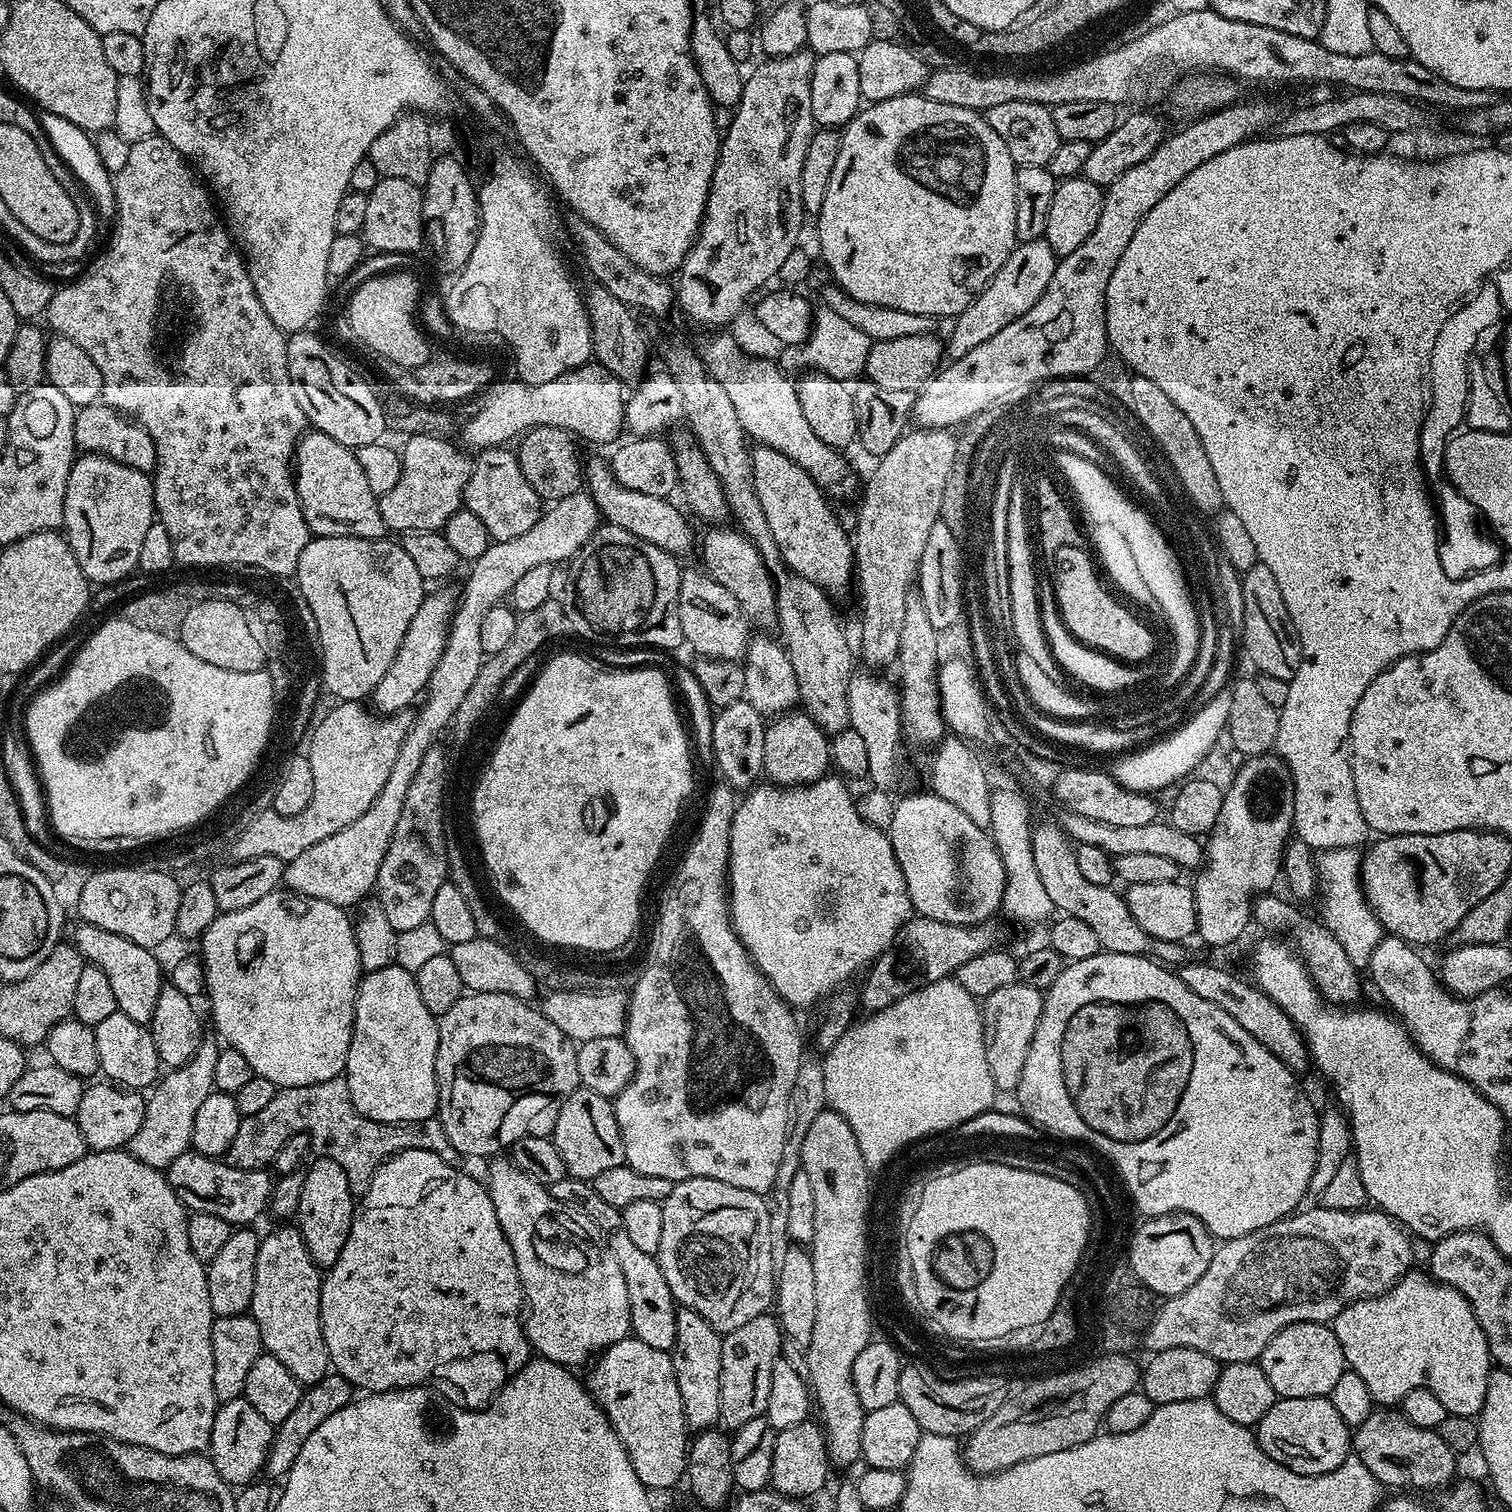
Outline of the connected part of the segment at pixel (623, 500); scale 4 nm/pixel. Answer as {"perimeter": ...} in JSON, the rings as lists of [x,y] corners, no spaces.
{"perimeter":[[[600,456],[584,464],[584,479],[586,491],[592,496],[601,517],[607,523],[618,526],[622,530],[630,530],[638,538],[658,546],[664,552],[681,554],[692,548],[692,532],[688,529],[688,520],[675,508],[671,499],[654,494],[638,494],[638,490],[626,490],[618,482],[611,467]]]}

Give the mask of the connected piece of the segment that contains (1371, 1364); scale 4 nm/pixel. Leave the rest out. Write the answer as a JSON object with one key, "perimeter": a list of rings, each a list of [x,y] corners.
{"perimeter":[[[1409,1270],[1381,1296],[1365,1296],[1347,1304],[1335,1320],[1331,1321],[1332,1332],[1342,1346],[1344,1363],[1366,1382],[1373,1401],[1380,1406],[1399,1405],[1400,1399],[1410,1390],[1425,1388],[1442,1398],[1449,1416],[1479,1417],[1486,1402],[1486,1386],[1494,1370],[1494,1361],[1486,1334],[1474,1314],[1468,1299],[1458,1290],[1433,1280],[1427,1271]]]}

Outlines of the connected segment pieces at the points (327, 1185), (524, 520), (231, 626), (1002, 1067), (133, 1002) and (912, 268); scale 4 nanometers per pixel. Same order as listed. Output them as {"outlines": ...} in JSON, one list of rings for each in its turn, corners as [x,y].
{"outlines":[[[[313,1159],[306,1168],[305,1185],[302,1186],[301,1202],[294,1220],[317,1268],[327,1270],[338,1262],[338,1254],[342,1254],[342,1246],[346,1246],[346,1238],[350,1234],[353,1211],[354,1197],[346,1170],[333,1160]]],[[[508,446],[483,449],[477,455],[480,457],[475,457],[470,482],[464,491],[463,507],[482,518],[482,526],[486,526],[493,541],[518,538],[538,522],[542,513],[540,495],[526,482],[519,455],[510,449]]],[[[235,599],[204,600],[187,611],[178,639],[190,654],[202,658],[202,662],[210,662],[210,666],[222,666],[222,670],[259,672],[265,667],[266,659],[261,643],[254,638],[248,617],[248,612]]],[[[1023,982],[1002,986],[1002,990],[994,990],[994,994],[983,997],[982,1015],[986,1062],[990,1066],[990,1074],[997,1093],[1016,1092],[1016,1076],[1022,1075],[1022,1066],[1026,1064],[1026,1054],[1030,1050],[1034,1030],[1038,1030],[1043,1005],[1044,992],[1039,988],[1031,988]]],[[[83,922],[77,925],[70,937],[71,943],[91,967],[106,974],[110,990],[114,990],[118,1011],[134,1018],[134,1022],[145,1026],[151,1025],[154,1002],[158,1000],[158,994],[166,982],[165,977],[164,980],[160,977],[157,953],[151,948],[143,948],[130,942],[130,938],[122,938],[122,934],[110,934],[110,930],[102,930],[102,926],[90,926]]],[[[909,94],[878,100],[861,107],[856,117],[844,125],[838,150],[838,162],[834,162],[834,174],[830,174],[830,187],[826,189],[826,202],[818,217],[820,223],[820,256],[833,276],[835,287],[850,298],[874,306],[890,306],[894,310],[907,310],[910,314],[926,314],[943,318],[955,318],[976,300],[976,296],[998,274],[1002,262],[1016,247],[1014,230],[1014,178],[1018,165],[1010,158],[1006,142],[998,138],[994,126],[990,126],[987,115],[966,110],[962,106],[946,106],[946,102],[928,100],[923,94]]]]}

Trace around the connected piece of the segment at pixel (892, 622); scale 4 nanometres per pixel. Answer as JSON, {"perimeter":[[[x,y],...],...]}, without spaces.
{"perimeter":[[[917,427],[916,432],[913,430],[905,431],[898,442],[894,442],[894,446],[886,453],[885,456],[879,457],[875,461],[876,469],[872,472],[872,477],[868,480],[868,485],[863,485],[860,500],[860,513],[856,516],[856,536],[854,532],[854,580],[860,584],[860,637],[858,643],[861,646],[859,659],[865,660],[869,664],[867,667],[872,670],[880,670],[887,666],[895,665],[896,655],[898,654],[898,646],[902,642],[902,621],[906,618],[906,602],[910,593],[913,591],[914,585],[918,580],[920,571],[920,563],[922,562],[922,550],[926,546],[926,538],[930,535],[930,529],[934,527],[933,517],[935,517],[937,504],[940,502],[942,490],[944,489],[944,478],[947,476],[948,467],[952,461],[952,450],[955,446],[955,438],[953,433],[946,428],[922,428]]]}

